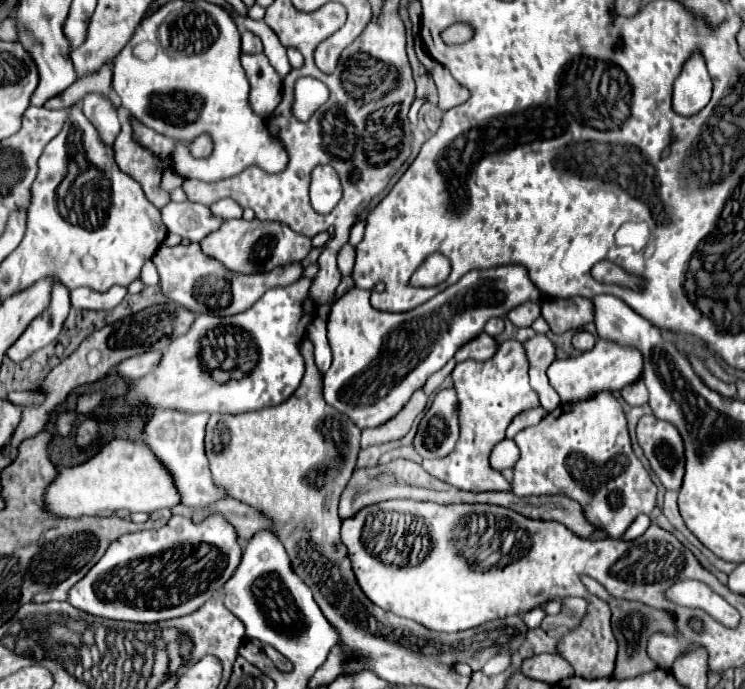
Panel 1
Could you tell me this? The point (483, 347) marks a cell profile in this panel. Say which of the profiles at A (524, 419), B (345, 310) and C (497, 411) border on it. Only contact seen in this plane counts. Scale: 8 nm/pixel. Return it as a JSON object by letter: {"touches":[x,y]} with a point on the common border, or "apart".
{"A":"apart","B":{"touches":[464,344]},"C":{"touches":[479,360]}}

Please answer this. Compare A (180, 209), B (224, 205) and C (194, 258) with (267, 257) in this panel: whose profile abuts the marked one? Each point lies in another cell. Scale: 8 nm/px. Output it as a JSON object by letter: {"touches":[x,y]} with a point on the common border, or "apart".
{"A":{"touches":[213,232]},"B":{"touches":[232,218]},"C":{"touches":[237,270]}}

